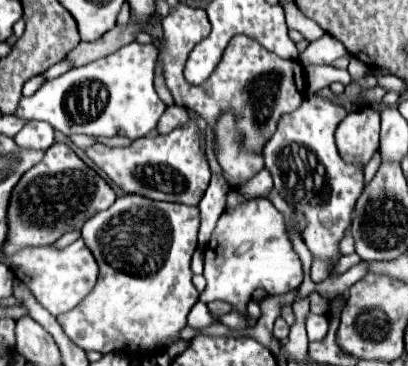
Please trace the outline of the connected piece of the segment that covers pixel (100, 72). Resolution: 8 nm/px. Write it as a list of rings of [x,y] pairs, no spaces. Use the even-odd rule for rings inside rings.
[[[132,42],[120,50],[98,58],[80,68],[46,80],[34,96],[22,96],[16,108],[20,120],[44,120],[60,130],[64,136],[88,134],[96,138],[128,136],[132,140],[148,136],[156,130],[166,104],[154,90],[154,64],[156,46]]]

